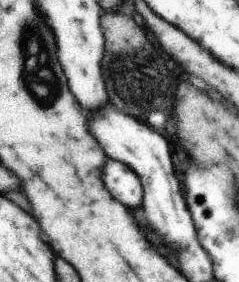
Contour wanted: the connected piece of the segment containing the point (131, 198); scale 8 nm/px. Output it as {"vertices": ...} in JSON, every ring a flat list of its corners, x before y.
{"vertices":[[107,160,107,170,103,170,103,182,107,182,107,190,123,202,127,208,135,208,142,202,142,183,139,176,123,162]]}

